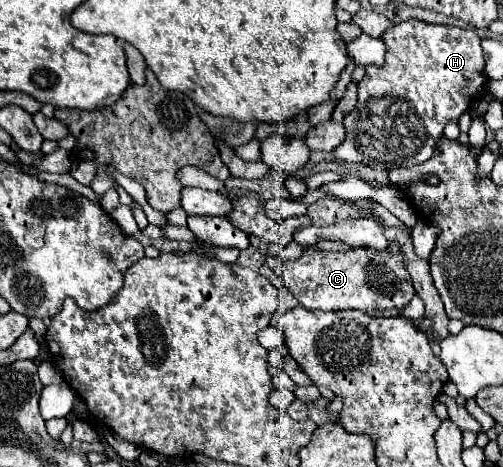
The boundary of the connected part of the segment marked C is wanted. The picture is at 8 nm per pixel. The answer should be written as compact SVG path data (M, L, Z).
M390 245L388 251L364 247L347 252L308 249L300 259L284 261L278 275L284 287L310 311L358 309L374 317L400 317L414 295L410 275L406 275L406 267L402 267L398 245Z

